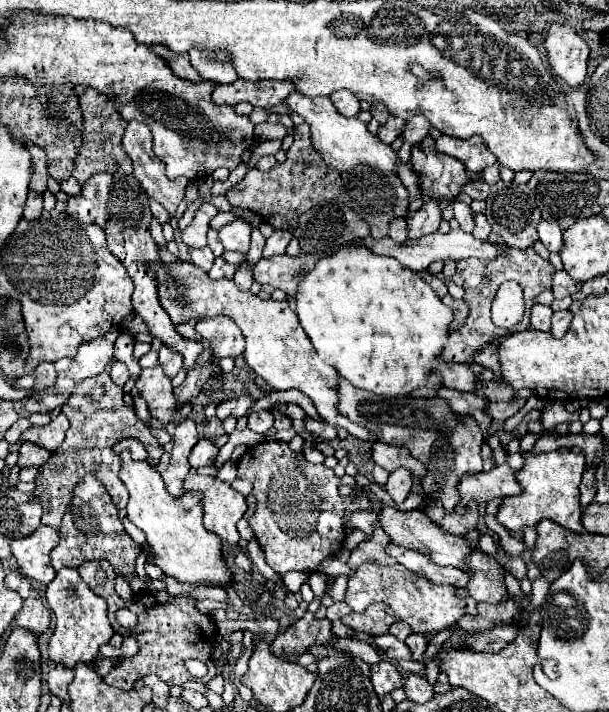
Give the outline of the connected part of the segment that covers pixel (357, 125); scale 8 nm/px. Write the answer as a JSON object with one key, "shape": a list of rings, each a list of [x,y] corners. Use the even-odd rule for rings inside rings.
{"shape":[[[292,93],[292,95],[288,95],[286,105],[292,111],[296,111],[298,115],[302,115],[304,121],[310,125],[312,145],[322,155],[326,165],[330,165],[338,171],[350,171],[356,165],[370,165],[384,173],[396,175],[396,169],[400,165],[398,153],[390,145],[378,141],[378,137],[368,131],[368,123],[364,123],[360,119],[342,117],[334,109],[334,103],[330,101],[330,97],[306,97],[302,93]]]}

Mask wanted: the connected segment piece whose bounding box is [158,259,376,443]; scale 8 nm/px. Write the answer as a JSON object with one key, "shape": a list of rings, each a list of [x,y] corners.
{"shape":[[[182,259],[170,265],[166,263],[158,265],[158,297],[174,325],[186,323],[190,319],[198,321],[200,315],[220,315],[220,313],[230,315],[244,333],[244,339],[246,339],[244,359],[258,377],[262,377],[276,391],[288,391],[288,389],[302,391],[314,403],[316,411],[326,423],[344,427],[350,435],[362,441],[370,441],[370,443],[376,441],[374,433],[370,433],[368,429],[362,429],[362,425],[352,423],[346,415],[338,413],[336,407],[340,399],[338,395],[340,375],[336,373],[334,367],[320,361],[296,313],[288,307],[286,301],[260,299],[252,291],[242,291],[234,283],[234,279],[214,281],[198,265]]]}

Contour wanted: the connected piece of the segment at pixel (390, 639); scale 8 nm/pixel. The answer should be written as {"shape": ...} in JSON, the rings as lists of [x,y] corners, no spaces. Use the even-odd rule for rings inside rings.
{"shape":[[[390,633],[374,637],[374,645],[386,655],[386,659],[410,659],[412,661],[412,653],[410,653],[408,645],[402,643],[402,641],[398,641]]]}

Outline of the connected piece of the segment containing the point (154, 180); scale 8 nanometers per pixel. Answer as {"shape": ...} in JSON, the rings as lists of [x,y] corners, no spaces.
{"shape":[[[130,121],[128,123],[124,139],[122,139],[122,147],[128,153],[128,157],[132,159],[132,163],[134,163],[134,177],[142,183],[144,191],[148,193],[148,197],[158,201],[158,203],[162,203],[164,209],[170,215],[174,215],[178,203],[184,199],[184,191],[186,191],[186,185],[188,185],[189,180],[184,176],[179,176],[174,181],[170,181],[166,177],[166,165],[162,165],[162,161],[154,155],[154,151],[152,151],[152,133],[150,133],[150,129],[144,123],[138,123],[138,121]]]}

